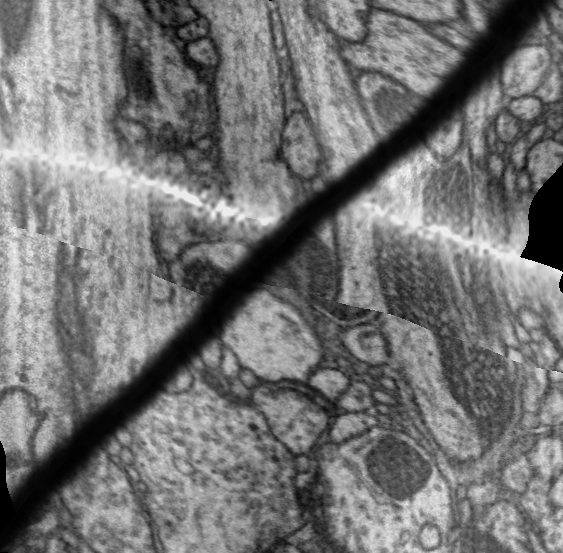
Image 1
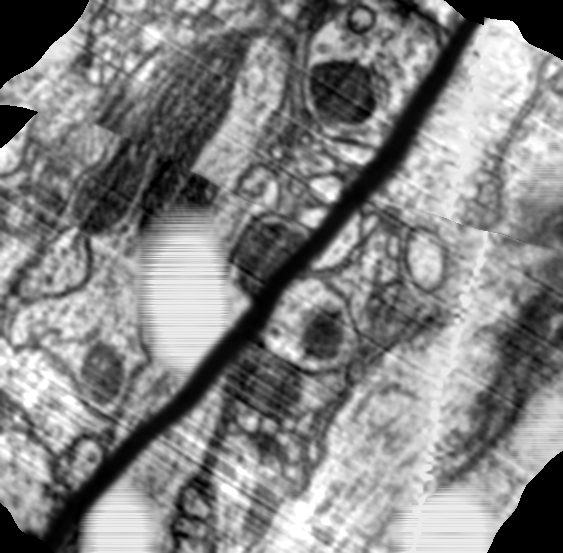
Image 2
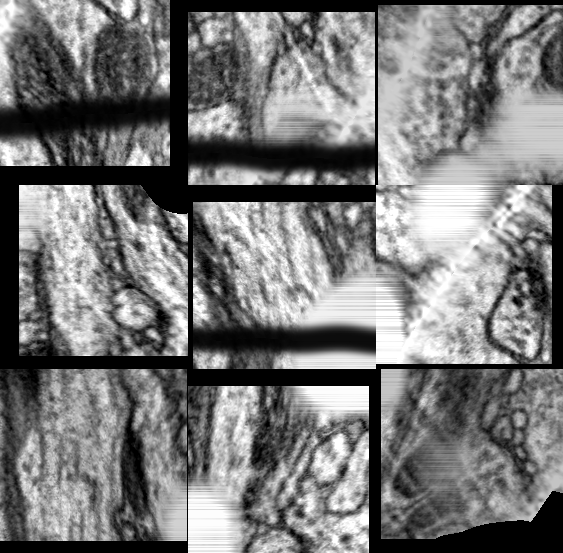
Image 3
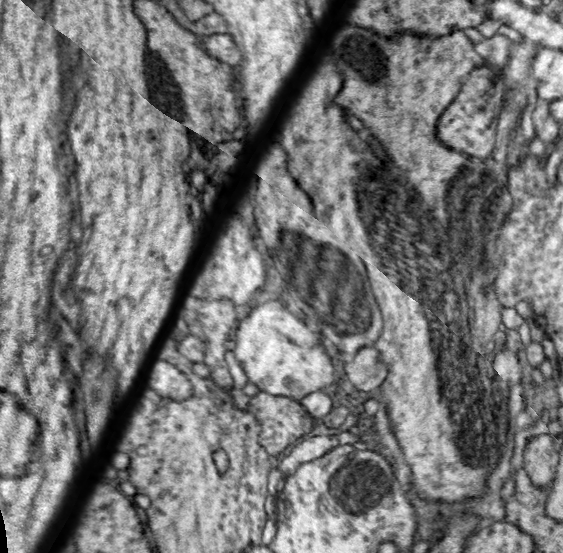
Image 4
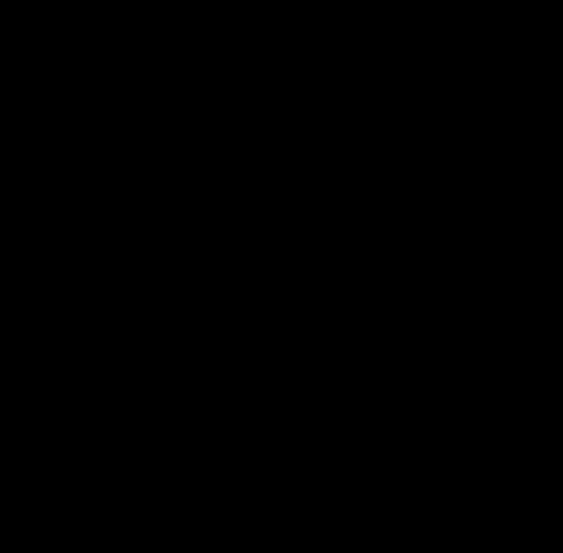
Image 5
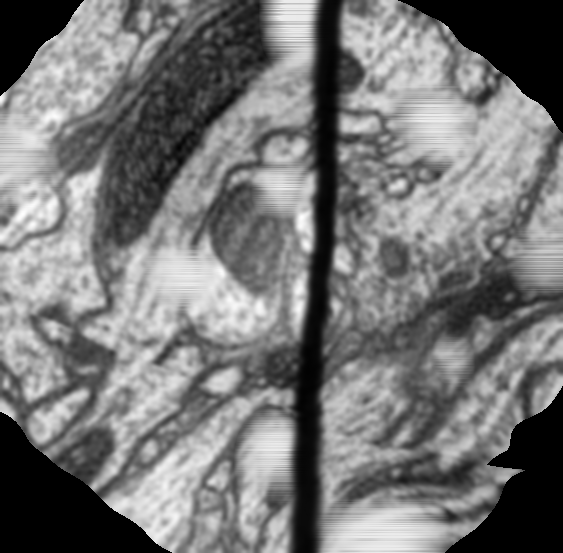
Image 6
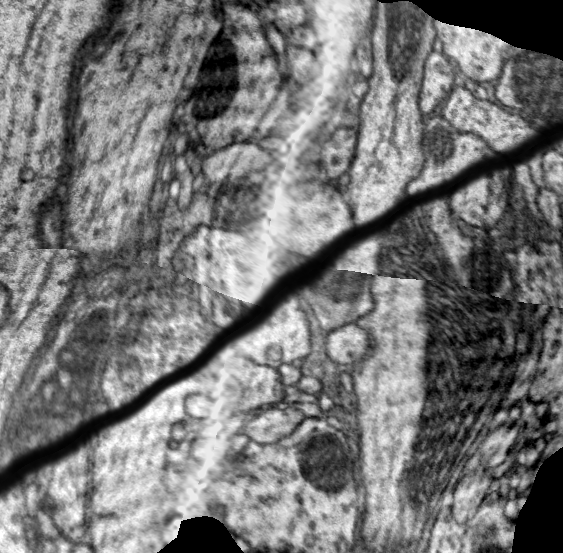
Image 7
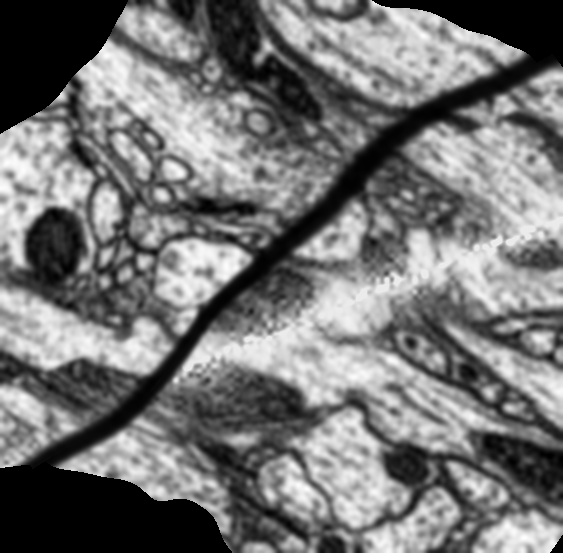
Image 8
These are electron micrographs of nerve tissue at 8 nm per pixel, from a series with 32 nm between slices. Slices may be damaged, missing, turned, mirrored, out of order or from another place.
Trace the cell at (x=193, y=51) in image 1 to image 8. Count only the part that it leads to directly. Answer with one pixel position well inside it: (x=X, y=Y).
(x=539, y=342)

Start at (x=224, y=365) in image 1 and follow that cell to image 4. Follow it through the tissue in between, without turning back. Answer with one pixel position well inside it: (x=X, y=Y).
(x=239, y=376)

